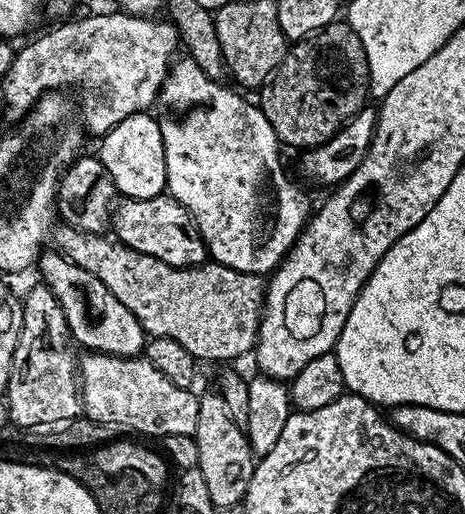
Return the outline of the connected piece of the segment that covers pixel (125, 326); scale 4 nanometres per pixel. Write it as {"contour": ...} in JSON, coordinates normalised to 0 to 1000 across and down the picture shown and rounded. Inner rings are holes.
{"contour":[[[86,488],[77,500],[75,521],[92,541],[95,558],[108,562],[123,580],[140,611],[153,658],[196,685],[234,687],[239,693],[301,691],[310,683],[316,652],[292,613],[271,601],[206,535],[176,525],[133,494],[123,498],[123,514],[105,518],[105,498],[99,490]]]}

